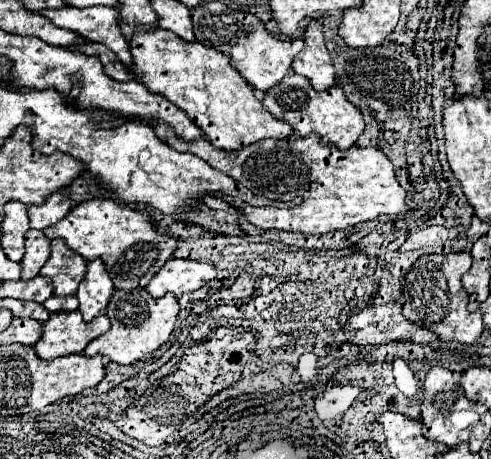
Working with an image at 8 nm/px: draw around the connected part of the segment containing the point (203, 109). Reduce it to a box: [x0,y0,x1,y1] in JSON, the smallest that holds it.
[128,26,292,150]

